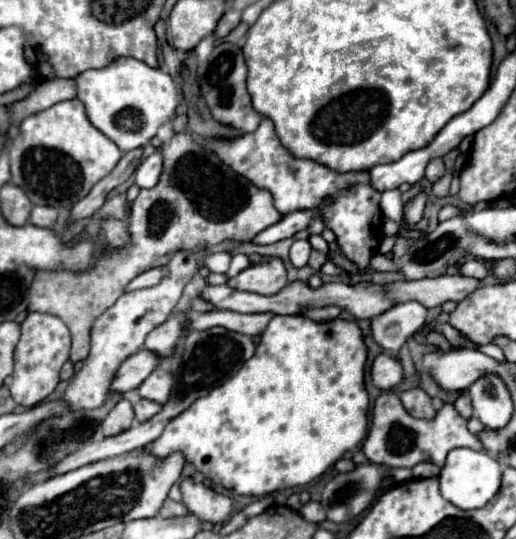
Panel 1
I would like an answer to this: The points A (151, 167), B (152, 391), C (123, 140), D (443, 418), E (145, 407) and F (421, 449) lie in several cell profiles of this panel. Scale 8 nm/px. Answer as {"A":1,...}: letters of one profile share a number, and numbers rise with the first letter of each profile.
{"A":1,"B":2,"C":3,"D":4,"E":5,"F":4}

